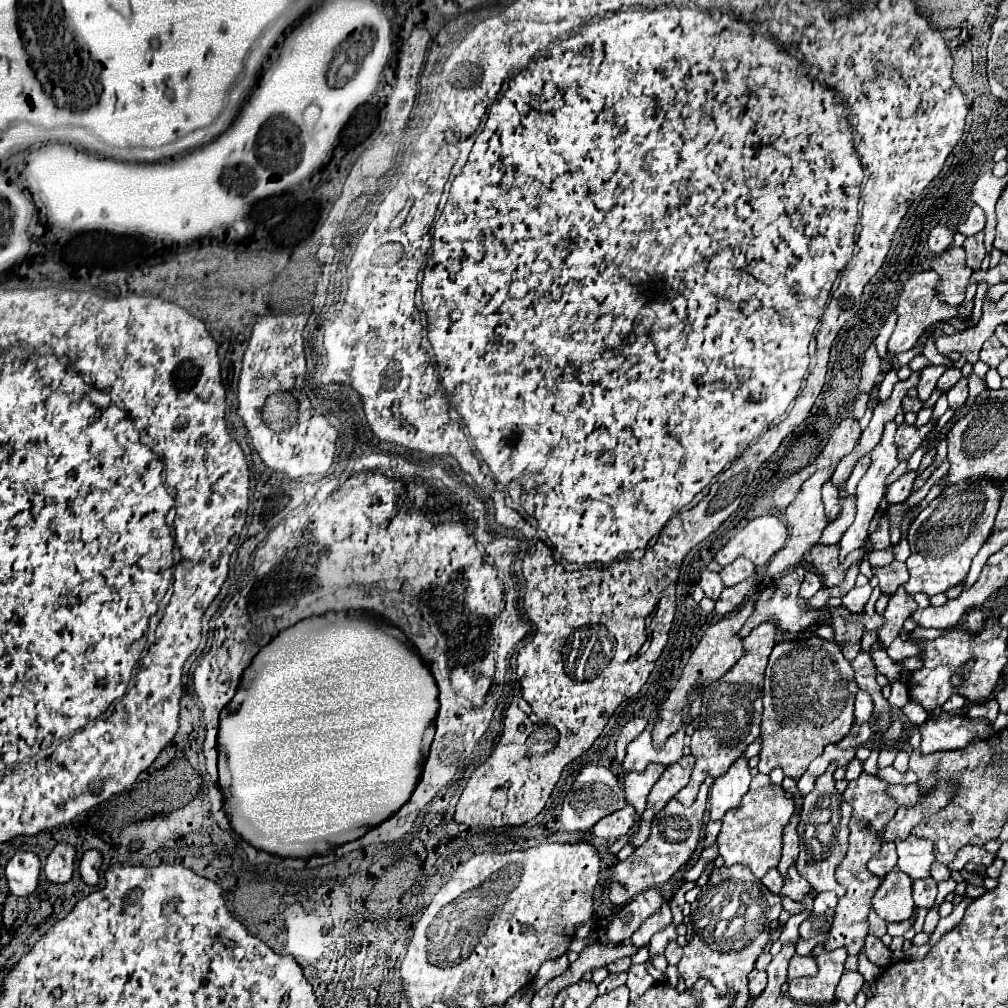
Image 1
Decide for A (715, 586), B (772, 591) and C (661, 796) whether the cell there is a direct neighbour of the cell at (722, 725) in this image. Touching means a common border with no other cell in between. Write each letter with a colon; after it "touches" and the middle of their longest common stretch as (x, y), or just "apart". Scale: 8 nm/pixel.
A: apart
B: touches (763, 622)
C: touches (689, 776)

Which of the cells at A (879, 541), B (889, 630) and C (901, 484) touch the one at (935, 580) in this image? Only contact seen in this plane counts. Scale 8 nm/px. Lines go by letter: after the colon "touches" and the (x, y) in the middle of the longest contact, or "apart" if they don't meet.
A: apart
B: touches (906, 591)
C: apart

